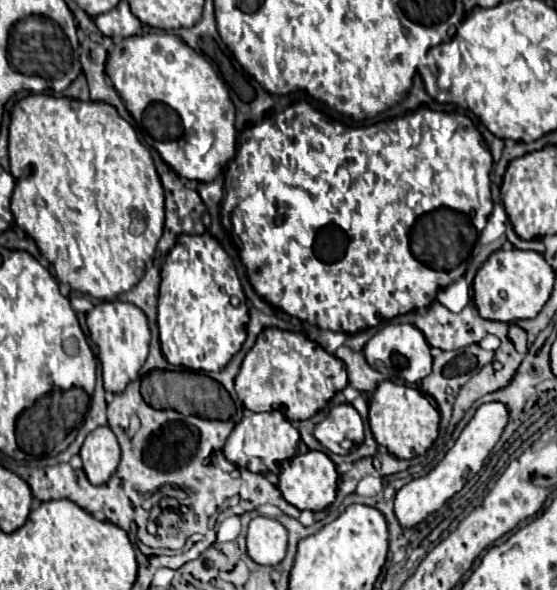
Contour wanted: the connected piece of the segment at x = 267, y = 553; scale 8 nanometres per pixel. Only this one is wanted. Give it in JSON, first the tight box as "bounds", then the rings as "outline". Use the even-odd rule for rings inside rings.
{"bounds":[247,517,287,565],"outline":[[[255,517],[247,529],[247,555],[259,565],[277,565],[287,553],[287,529],[267,517]]]}

